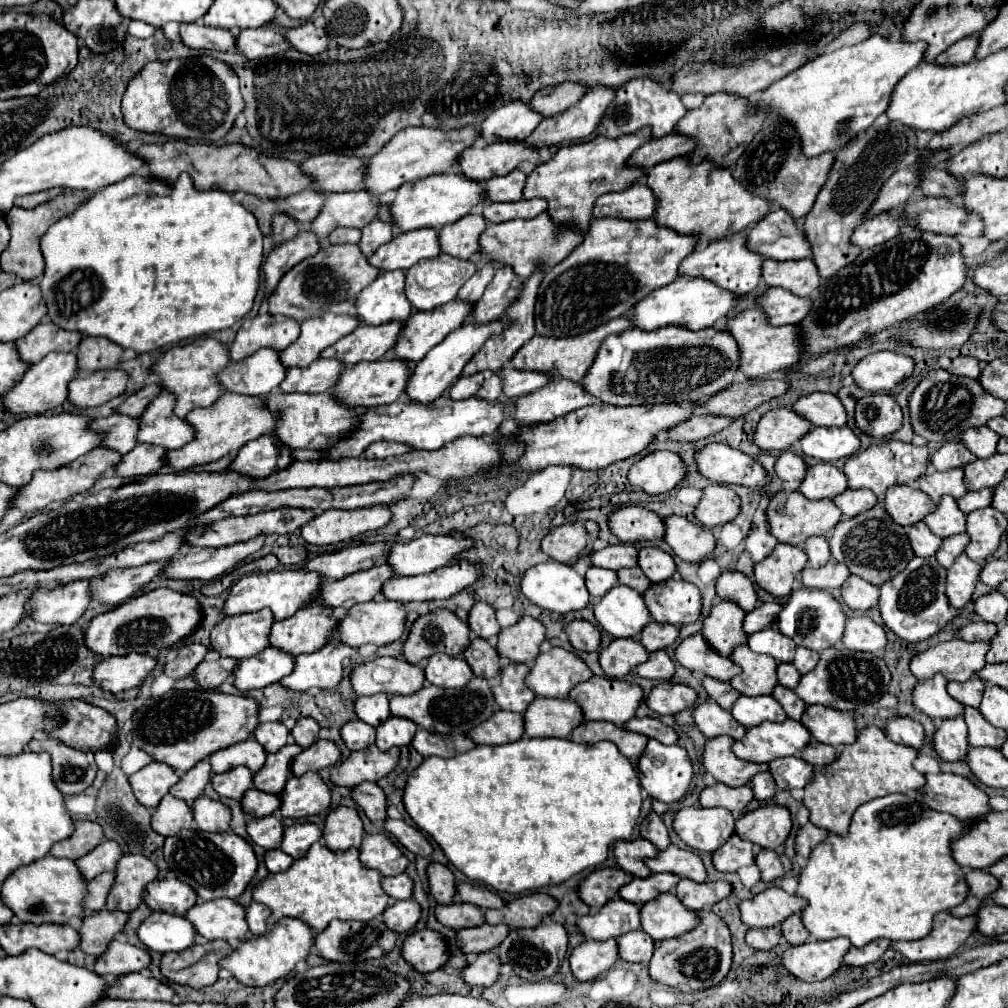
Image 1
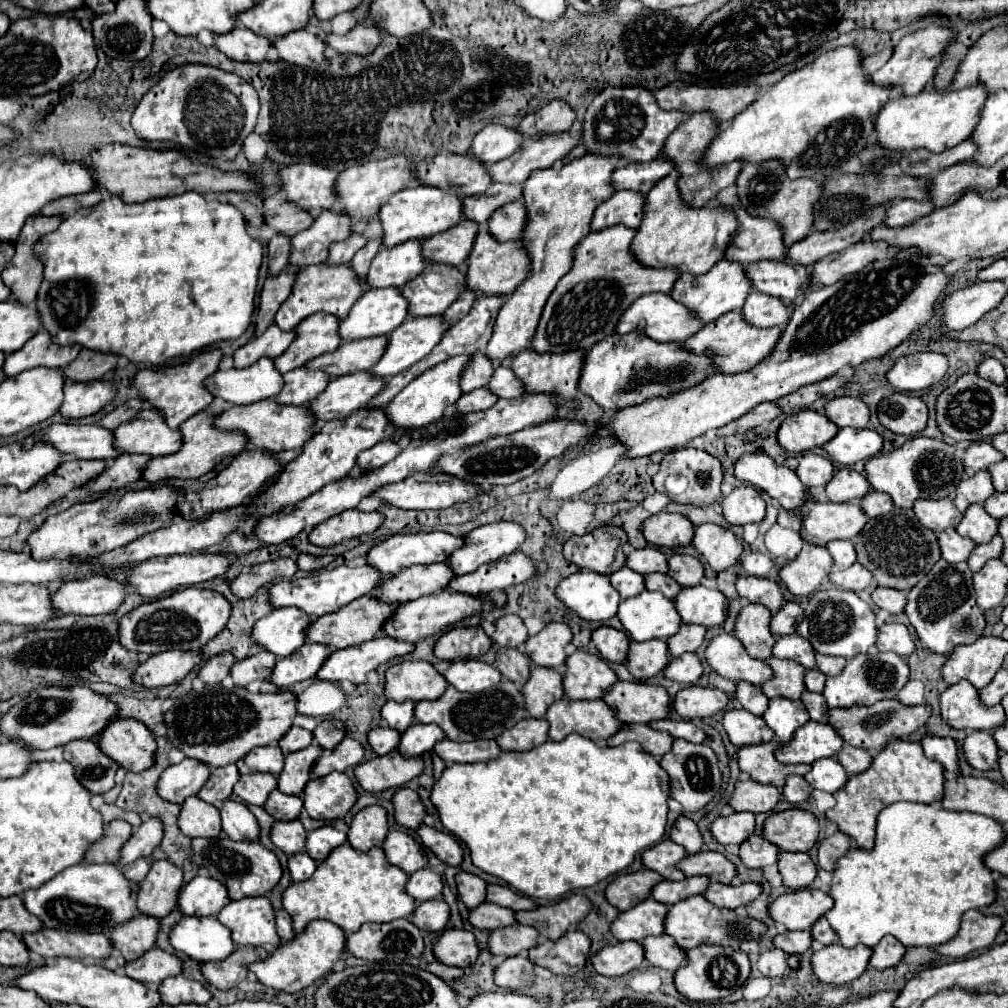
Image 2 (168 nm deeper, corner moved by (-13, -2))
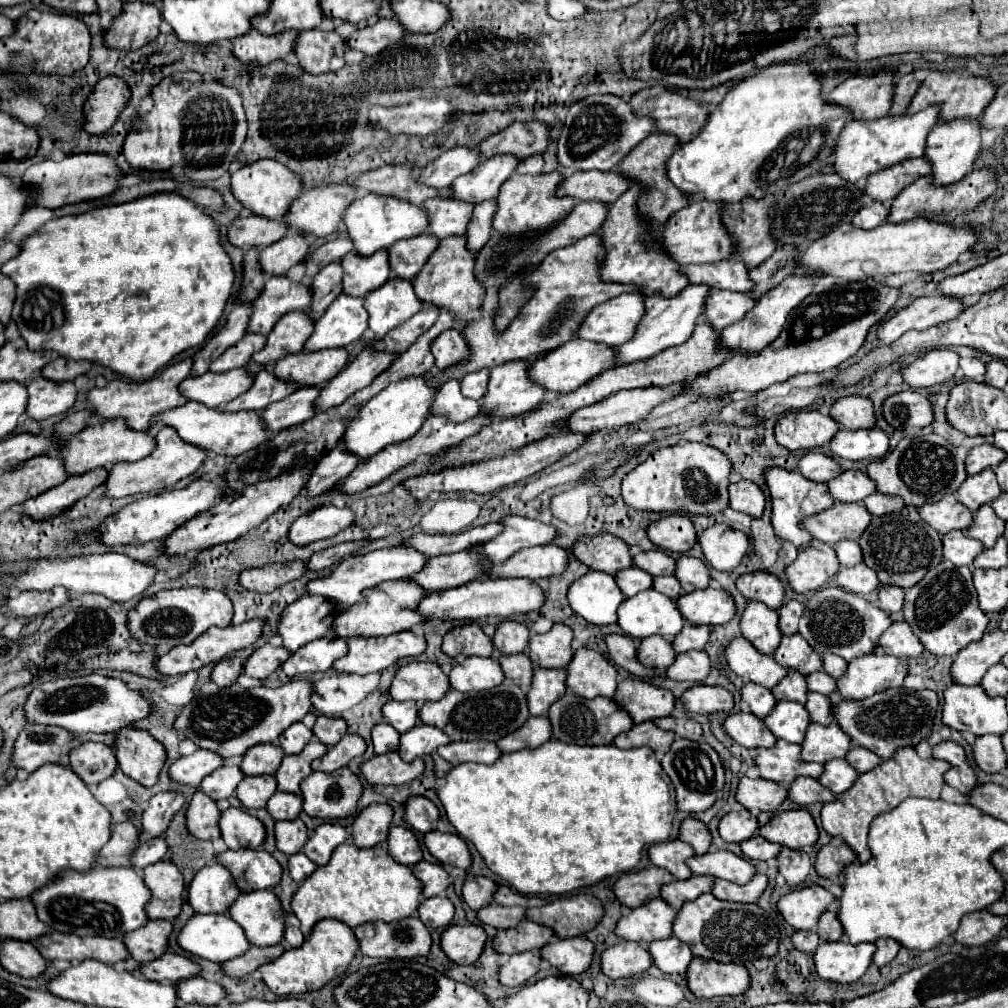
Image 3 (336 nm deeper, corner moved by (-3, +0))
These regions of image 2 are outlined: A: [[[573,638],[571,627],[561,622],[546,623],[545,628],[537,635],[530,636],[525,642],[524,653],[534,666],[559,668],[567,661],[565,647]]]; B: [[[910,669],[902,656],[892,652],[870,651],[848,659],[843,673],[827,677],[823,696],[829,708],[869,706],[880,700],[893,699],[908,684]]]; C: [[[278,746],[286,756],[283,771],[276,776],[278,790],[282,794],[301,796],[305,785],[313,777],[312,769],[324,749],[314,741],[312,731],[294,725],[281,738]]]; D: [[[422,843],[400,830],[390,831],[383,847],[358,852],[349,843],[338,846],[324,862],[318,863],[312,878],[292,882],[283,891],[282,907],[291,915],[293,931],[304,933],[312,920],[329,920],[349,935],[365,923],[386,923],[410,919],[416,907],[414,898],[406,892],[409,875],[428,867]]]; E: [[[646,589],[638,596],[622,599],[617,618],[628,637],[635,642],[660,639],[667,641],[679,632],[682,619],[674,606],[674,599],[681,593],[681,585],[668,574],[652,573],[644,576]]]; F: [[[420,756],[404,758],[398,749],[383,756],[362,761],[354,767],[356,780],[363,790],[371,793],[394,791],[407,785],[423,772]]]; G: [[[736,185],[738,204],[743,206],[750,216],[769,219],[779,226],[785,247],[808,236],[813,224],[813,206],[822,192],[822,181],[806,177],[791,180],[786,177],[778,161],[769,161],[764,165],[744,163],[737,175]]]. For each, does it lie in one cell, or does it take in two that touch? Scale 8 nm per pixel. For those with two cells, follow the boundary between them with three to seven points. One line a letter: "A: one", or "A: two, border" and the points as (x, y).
A: one
B: one
C: two, border (314, 741), (302, 749), (293, 751), (286, 757)
D: two, border (383, 847), (382, 849), (387, 859), (409, 874)
E: two, border (645, 589), (660, 591), (673, 600)
F: one
G: one

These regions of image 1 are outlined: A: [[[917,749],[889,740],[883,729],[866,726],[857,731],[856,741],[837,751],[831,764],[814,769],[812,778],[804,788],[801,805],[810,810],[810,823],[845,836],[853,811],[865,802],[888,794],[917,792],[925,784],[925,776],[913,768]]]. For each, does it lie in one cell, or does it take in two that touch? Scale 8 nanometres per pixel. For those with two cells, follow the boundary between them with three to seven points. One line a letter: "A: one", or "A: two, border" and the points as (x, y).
A: one

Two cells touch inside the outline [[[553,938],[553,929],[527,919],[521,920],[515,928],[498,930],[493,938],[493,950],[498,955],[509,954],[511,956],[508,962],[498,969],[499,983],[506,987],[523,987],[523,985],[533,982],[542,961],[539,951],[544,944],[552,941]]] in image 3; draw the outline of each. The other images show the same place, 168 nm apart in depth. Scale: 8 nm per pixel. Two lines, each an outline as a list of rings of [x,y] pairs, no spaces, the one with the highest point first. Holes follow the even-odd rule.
[[[524,919],[515,928],[498,930],[492,945],[498,955],[513,955],[525,951],[539,952],[553,938],[553,929]]]
[[[525,951],[510,955],[508,962],[498,969],[498,979],[502,986],[523,987],[533,982],[540,970],[540,953],[538,951]]]

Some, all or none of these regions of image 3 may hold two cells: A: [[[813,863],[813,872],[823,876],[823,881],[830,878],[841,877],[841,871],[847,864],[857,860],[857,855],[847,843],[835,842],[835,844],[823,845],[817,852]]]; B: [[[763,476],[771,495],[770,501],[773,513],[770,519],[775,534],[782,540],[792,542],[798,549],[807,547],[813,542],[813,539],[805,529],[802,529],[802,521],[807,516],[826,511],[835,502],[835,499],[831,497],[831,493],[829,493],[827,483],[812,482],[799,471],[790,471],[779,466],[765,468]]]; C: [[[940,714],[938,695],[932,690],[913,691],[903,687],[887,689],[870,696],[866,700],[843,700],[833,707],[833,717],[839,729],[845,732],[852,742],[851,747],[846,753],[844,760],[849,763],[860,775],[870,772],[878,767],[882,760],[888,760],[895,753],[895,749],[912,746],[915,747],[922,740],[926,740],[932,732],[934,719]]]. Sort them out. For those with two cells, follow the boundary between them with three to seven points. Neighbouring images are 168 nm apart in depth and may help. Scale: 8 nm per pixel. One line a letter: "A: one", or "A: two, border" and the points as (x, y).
A: one
B: one
C: two, border (853, 746), (861, 745), (866, 747), (882, 759)

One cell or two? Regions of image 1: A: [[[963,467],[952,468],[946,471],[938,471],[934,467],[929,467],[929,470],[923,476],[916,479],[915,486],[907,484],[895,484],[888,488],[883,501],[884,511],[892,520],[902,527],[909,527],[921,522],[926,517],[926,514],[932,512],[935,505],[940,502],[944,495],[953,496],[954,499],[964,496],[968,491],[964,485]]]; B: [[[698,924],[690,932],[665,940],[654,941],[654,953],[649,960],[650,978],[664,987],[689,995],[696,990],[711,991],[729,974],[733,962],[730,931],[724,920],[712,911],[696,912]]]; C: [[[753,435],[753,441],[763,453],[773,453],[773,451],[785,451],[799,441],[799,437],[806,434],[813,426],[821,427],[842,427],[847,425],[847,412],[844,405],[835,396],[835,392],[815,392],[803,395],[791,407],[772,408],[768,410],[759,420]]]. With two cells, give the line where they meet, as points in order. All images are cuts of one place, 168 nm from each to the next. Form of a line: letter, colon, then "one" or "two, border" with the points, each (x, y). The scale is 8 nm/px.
A: two, border (915, 485), (925, 493), (935, 504)
B: one
C: two, border (789, 408), (800, 416), (811, 424)

